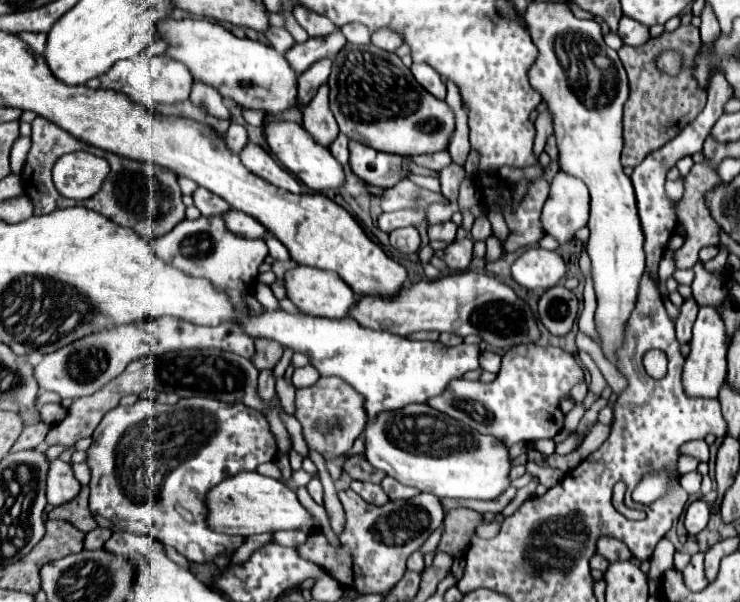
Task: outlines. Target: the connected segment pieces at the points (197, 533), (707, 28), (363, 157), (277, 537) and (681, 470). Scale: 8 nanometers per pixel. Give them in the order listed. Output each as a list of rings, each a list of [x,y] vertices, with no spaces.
[[[190,397],[180,399],[176,405],[160,405],[156,401],[138,399],[130,407],[120,405],[108,411],[96,427],[92,445],[86,453],[86,463],[92,475],[90,511],[98,519],[100,527],[108,527],[108,523],[112,523],[128,533],[144,533],[174,547],[194,563],[208,563],[220,555],[234,555],[234,551],[246,543],[244,537],[230,537],[210,529],[206,507],[208,491],[236,473],[256,471],[260,463],[272,461],[278,451],[276,441],[268,435],[268,423],[264,423],[264,415],[260,411],[242,403]]]
[[[706,5],[702,11],[702,25],[700,25],[700,33],[702,33],[702,43],[704,45],[714,45],[716,39],[720,37],[720,27],[716,23],[716,17],[712,15],[712,9]]]
[[[350,141],[350,167],[362,181],[382,189],[390,189],[412,175],[404,157],[380,153],[356,141]]]
[[[278,531],[278,533],[274,533],[274,541],[280,545],[286,545],[286,547],[298,547],[306,541],[306,535],[300,531]]]
[[[682,455],[682,457],[680,457],[680,463],[678,463],[678,475],[682,477],[684,473],[696,471],[698,463],[700,463],[700,459],[696,459],[696,457],[692,457],[692,455]]]

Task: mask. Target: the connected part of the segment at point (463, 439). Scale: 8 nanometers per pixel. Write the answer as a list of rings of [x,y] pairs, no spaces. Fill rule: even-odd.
[[[412,403],[404,409],[382,411],[364,427],[366,459],[372,467],[386,471],[402,485],[444,497],[494,499],[508,487],[508,449],[492,435],[480,435],[464,423],[432,409],[426,403]]]

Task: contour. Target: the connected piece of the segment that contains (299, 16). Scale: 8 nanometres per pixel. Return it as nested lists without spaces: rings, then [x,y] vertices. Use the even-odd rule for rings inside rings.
[[[296,5],[292,9],[292,15],[306,29],[306,33],[310,37],[322,37],[322,35],[328,35],[328,33],[332,33],[336,29],[330,19],[326,19],[324,15],[316,13],[316,11],[310,11],[310,9],[302,7],[302,5]]]

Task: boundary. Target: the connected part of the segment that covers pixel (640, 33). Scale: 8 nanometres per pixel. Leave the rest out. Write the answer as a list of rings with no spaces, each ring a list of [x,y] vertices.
[[[622,17],[620,19],[618,35],[622,37],[624,45],[630,45],[630,47],[640,47],[650,39],[648,27],[644,27],[642,23],[638,23],[638,21],[630,19],[630,17]]]

